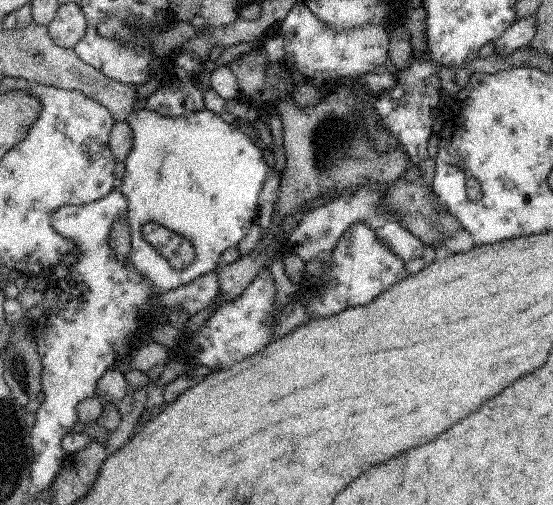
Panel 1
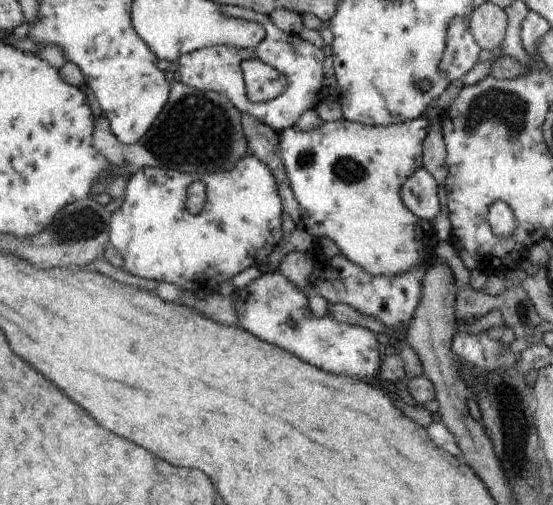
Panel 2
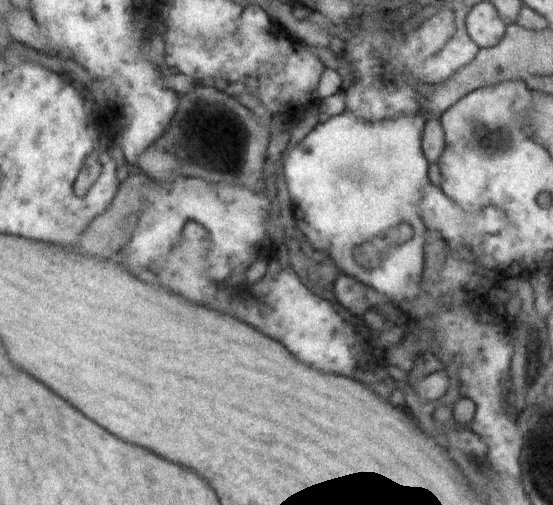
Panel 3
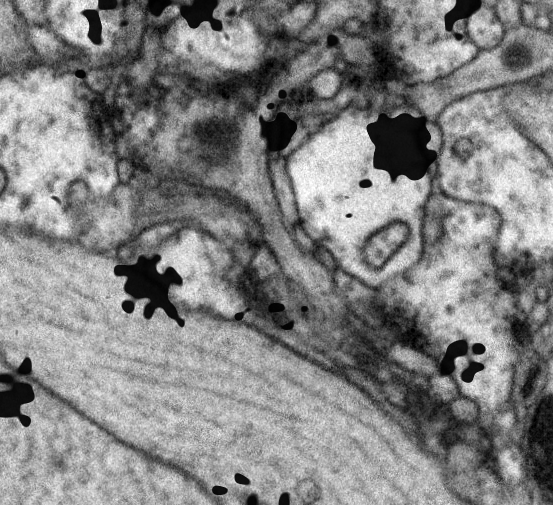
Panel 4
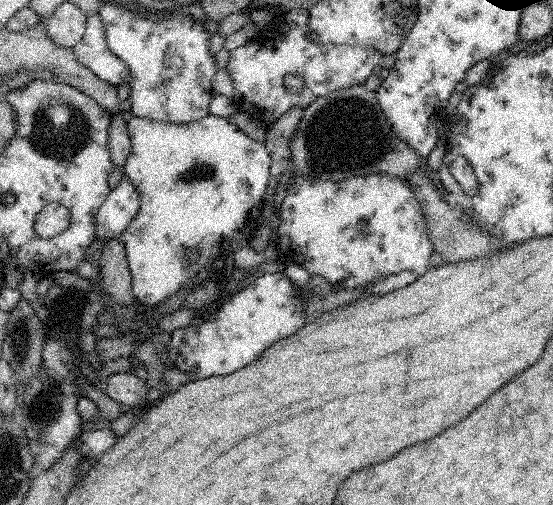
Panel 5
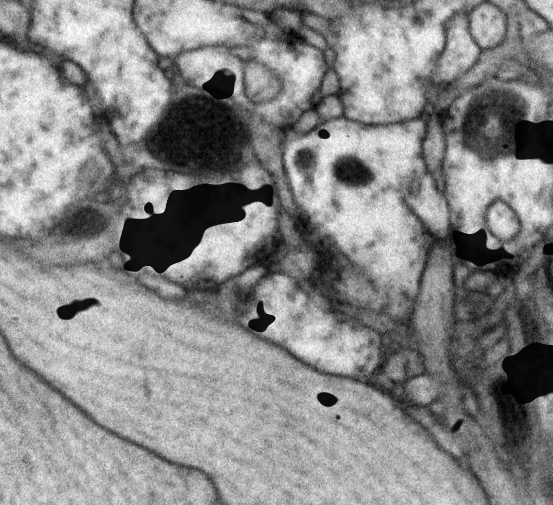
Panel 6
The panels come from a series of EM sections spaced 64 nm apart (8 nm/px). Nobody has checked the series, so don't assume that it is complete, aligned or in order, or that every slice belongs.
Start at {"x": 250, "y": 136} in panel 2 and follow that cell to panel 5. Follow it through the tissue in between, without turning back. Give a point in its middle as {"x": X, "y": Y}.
{"x": 277, "y": 140}

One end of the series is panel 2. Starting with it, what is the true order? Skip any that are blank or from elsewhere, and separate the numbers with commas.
2, 6, 5, 3, 1, 4

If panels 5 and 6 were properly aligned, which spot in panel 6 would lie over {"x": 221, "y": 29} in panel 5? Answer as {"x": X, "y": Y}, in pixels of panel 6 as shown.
{"x": 331, "y": 29}

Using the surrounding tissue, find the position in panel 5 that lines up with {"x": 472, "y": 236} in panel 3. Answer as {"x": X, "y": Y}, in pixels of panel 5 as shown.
{"x": 80, "y": 236}

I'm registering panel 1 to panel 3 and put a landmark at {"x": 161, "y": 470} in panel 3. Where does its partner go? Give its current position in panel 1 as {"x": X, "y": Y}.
{"x": 391, "y": 470}

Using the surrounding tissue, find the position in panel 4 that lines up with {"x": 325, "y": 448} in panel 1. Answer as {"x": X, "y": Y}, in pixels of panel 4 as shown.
{"x": 227, "y": 448}

